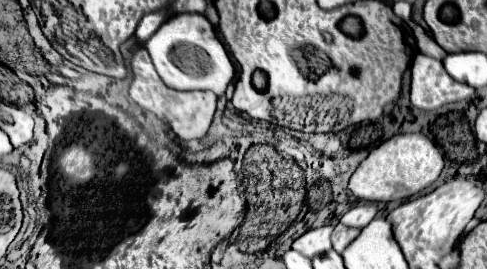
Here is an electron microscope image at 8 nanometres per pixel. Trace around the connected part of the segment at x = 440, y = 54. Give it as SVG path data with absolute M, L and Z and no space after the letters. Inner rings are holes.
M408 19L408 25L414 29L414 35L416 35L416 39L418 39L418 51L422 51L424 55L430 55L430 57L434 57L434 59L440 59L440 61L448 55L440 45L434 43L432 35L430 35L426 29L422 29L418 23L414 23L412 19Z

